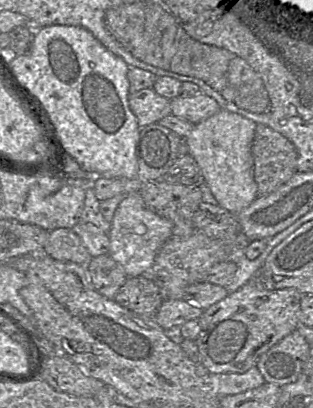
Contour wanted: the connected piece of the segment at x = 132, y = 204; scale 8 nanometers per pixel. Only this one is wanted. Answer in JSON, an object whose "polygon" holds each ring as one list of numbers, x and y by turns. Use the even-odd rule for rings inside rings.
{"polygon":[[138,193,128,194,114,212,108,233,108,254,121,265,128,277,148,275,163,244,172,236,172,223,149,210]]}

